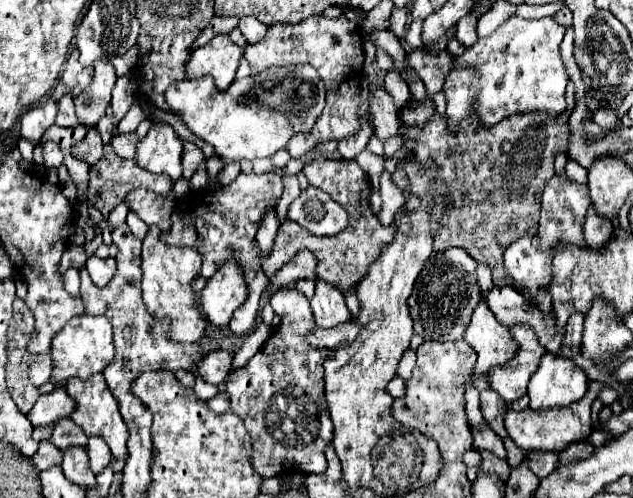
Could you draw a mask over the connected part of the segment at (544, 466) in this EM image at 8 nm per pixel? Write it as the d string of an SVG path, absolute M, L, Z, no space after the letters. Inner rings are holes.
M533 451L527 455L528 464L533 473L537 473L539 479L551 475L557 469L557 453L537 453Z

